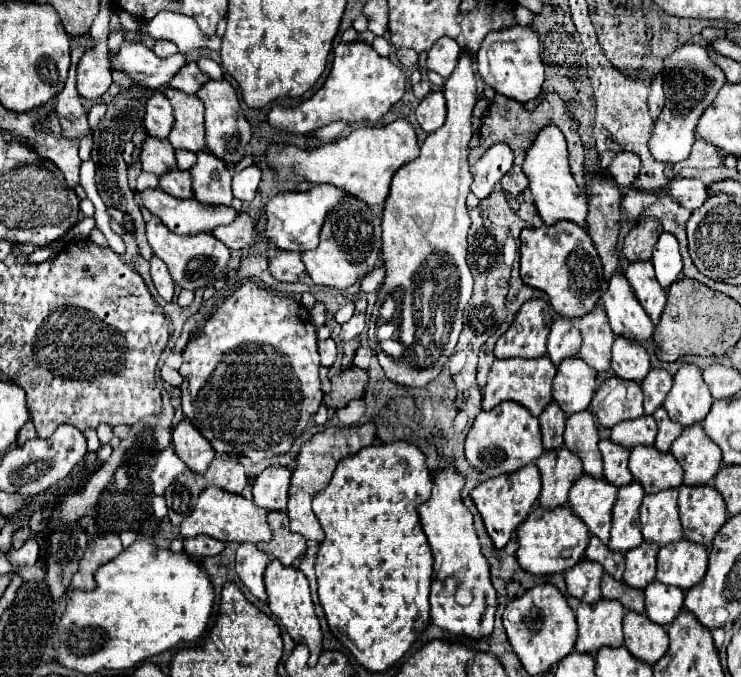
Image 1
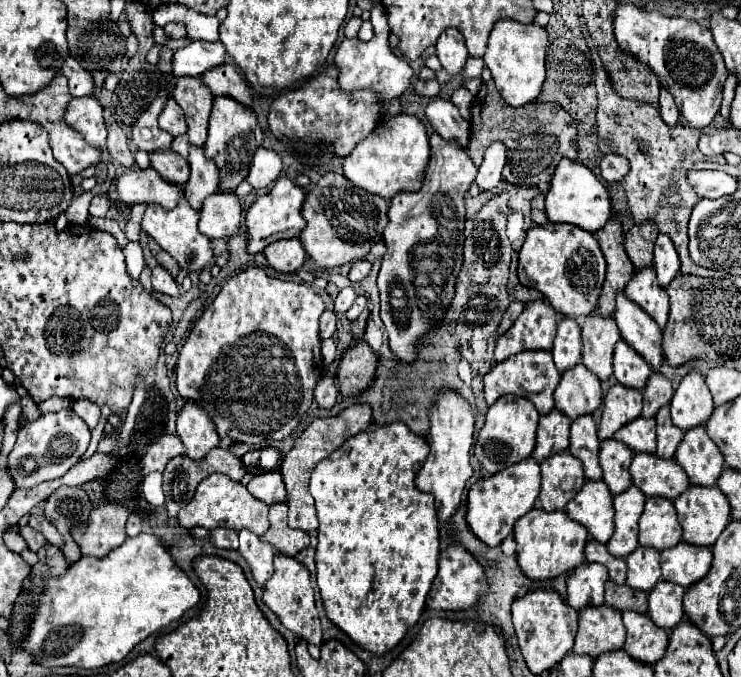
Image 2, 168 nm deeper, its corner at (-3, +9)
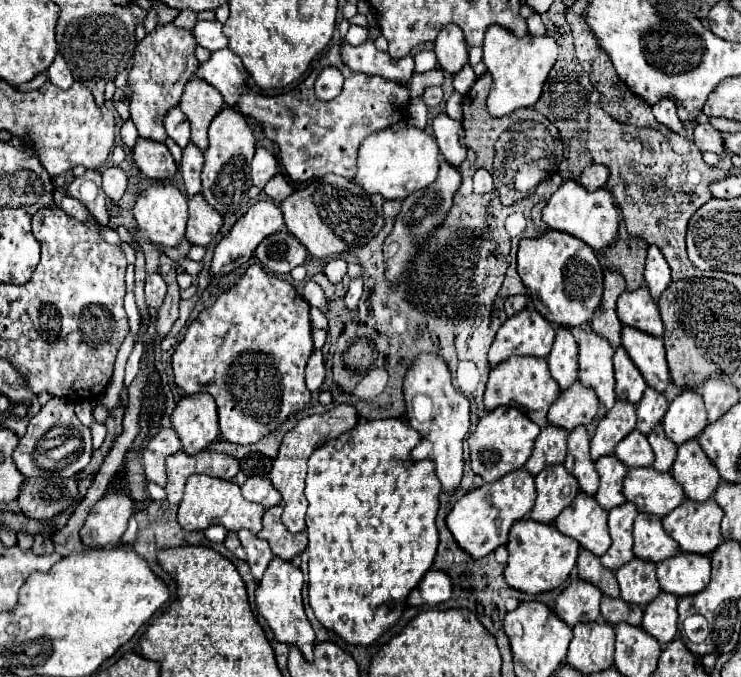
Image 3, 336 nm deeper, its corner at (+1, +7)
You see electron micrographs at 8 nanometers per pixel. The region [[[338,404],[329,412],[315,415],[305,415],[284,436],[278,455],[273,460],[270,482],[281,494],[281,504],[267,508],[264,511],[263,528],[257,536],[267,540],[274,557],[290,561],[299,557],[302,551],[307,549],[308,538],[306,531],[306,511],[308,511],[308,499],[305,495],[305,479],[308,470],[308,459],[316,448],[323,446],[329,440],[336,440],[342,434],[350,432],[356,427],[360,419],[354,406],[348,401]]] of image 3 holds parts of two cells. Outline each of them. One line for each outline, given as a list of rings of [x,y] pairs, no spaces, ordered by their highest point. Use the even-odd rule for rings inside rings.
[[[348,401],[338,404],[329,412],[315,415],[305,415],[284,436],[278,455],[273,460],[270,482],[281,494],[281,505],[283,505],[282,521],[289,532],[300,533],[306,531],[306,511],[308,511],[308,499],[305,495],[305,479],[308,470],[308,459],[316,448],[323,446],[329,440],[336,440],[342,434],[350,432],[356,427],[360,419],[354,406]]]
[[[277,504],[264,511],[263,528],[257,536],[267,540],[274,557],[290,561],[307,549],[307,531],[289,532],[282,521],[283,505]]]

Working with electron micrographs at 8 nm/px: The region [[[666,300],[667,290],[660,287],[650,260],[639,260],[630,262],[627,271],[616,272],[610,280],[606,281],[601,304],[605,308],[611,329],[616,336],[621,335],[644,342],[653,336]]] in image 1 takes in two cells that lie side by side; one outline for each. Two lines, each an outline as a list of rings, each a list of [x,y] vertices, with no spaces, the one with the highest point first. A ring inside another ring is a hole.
[[[650,260],[630,262],[624,274],[631,284],[633,292],[635,292],[635,298],[639,300],[652,323],[656,326],[659,324],[662,311],[665,308],[667,290],[660,287],[652,263]]]
[[[623,272],[614,273],[606,281],[601,304],[616,336],[621,335],[640,342],[653,336],[656,326],[635,298],[635,292]]]

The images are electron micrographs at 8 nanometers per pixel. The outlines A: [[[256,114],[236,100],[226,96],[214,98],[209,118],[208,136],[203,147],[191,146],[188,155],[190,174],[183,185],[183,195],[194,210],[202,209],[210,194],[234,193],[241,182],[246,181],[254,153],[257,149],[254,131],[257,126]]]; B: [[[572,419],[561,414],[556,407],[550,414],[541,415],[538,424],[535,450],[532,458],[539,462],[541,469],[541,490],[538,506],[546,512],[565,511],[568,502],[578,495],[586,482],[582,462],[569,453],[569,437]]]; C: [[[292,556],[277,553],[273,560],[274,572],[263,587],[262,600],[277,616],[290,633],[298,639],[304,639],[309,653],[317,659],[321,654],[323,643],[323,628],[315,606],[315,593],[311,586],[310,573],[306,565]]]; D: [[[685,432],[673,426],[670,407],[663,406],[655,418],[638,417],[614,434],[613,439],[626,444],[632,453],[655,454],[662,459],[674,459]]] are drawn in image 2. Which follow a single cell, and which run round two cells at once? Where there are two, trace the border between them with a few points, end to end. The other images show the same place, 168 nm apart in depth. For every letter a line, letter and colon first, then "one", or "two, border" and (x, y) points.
A: two, border (203, 147), (203, 153), (217, 167), (219, 190)
B: two, border (566, 450), (553, 453), (539, 463)
C: one
D: two, border (655, 418), (656, 435), (656, 452)

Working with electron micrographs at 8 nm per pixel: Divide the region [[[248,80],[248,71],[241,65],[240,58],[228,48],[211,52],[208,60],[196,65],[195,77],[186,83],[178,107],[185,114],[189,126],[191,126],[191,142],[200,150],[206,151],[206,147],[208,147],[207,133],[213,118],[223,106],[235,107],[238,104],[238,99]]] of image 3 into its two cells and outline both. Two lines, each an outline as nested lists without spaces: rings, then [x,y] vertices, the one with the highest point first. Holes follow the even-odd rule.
[[[228,48],[211,52],[210,58],[195,67],[195,77],[213,85],[225,100],[225,105],[235,107],[249,80],[248,71],[241,60]]]
[[[193,77],[186,83],[178,107],[191,126],[191,142],[202,151],[208,147],[209,126],[223,106],[225,100],[222,94],[206,80]]]

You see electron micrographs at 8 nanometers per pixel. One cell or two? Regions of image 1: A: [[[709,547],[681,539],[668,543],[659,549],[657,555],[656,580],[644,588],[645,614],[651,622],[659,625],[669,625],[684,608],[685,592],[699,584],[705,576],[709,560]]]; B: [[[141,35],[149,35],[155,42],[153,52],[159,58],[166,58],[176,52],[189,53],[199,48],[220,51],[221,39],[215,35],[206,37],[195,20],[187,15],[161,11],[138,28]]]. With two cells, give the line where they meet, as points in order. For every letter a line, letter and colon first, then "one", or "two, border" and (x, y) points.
A: two, border (656, 580), (678, 586), (684, 592)
B: two, border (156, 41), (160, 39), (171, 41), (178, 51)

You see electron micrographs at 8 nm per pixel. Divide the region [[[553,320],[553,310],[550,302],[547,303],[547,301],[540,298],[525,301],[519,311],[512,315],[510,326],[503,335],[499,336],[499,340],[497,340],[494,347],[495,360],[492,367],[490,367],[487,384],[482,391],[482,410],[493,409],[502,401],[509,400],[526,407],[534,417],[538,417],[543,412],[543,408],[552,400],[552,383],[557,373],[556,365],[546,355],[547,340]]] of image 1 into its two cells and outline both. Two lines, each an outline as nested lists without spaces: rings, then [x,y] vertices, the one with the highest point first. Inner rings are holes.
[[[540,298],[525,301],[512,315],[510,326],[499,336],[494,347],[495,358],[537,358],[546,355],[553,320],[550,302]]]
[[[548,355],[537,358],[495,358],[482,391],[482,410],[490,410],[502,401],[515,401],[526,407],[534,417],[552,400],[552,383],[557,373],[556,365]]]

